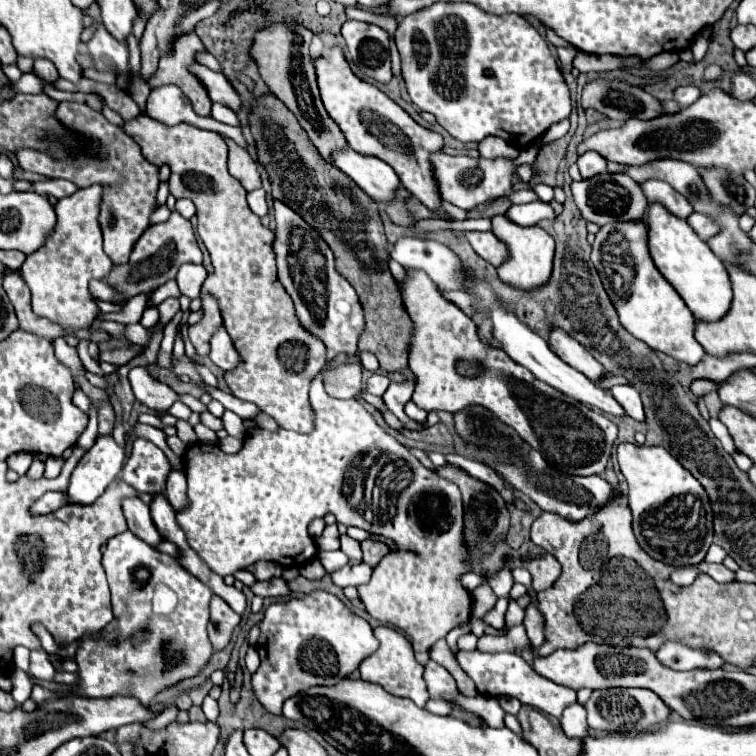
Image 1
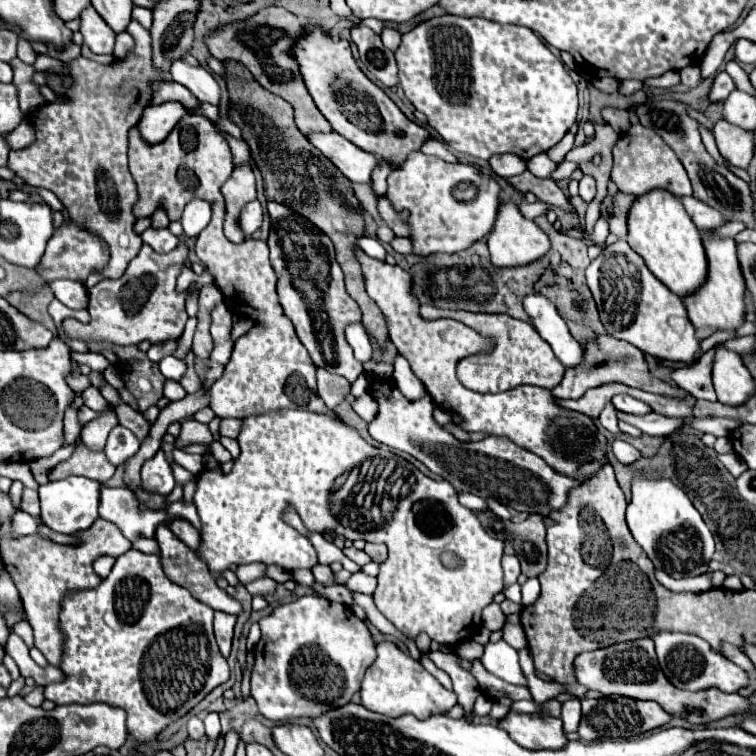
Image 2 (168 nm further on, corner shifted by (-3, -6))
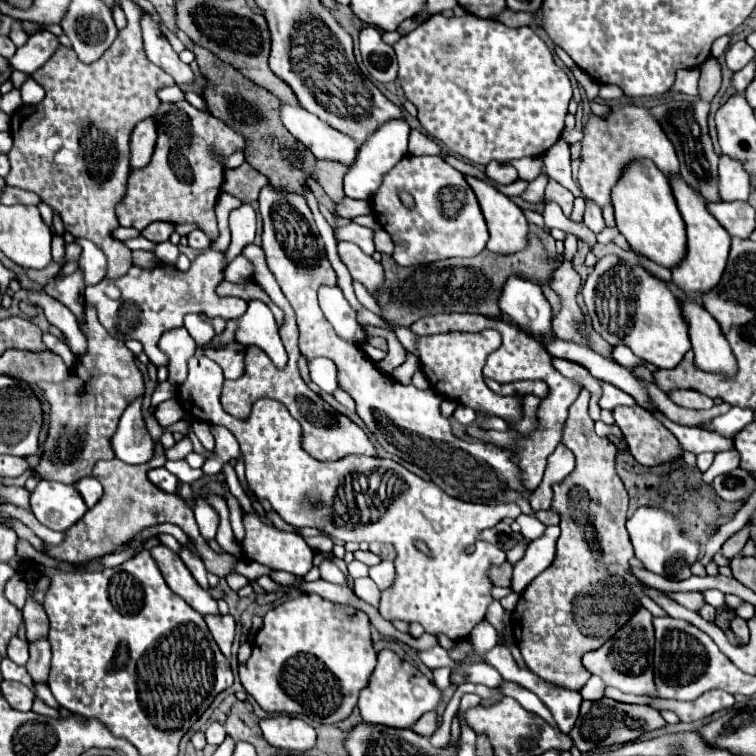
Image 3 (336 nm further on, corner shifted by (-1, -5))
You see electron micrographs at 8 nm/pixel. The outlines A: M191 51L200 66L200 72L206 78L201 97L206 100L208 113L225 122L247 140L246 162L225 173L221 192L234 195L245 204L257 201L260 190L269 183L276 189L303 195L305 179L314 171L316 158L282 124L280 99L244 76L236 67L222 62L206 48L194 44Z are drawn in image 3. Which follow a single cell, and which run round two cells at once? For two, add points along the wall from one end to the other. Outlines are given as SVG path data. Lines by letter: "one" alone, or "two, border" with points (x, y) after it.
A: two, border (246, 162), (260, 171), (269, 182)

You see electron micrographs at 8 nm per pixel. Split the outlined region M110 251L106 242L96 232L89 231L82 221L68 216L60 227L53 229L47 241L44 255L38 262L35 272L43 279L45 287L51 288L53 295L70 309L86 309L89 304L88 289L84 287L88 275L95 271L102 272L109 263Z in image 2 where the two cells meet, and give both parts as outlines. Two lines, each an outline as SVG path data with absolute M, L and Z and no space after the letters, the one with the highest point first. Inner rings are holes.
M68 216L60 227L53 229L47 241L44 255L38 262L35 272L39 279L43 279L45 287L49 287L54 280L71 280L85 284L90 273L102 272L109 263L110 251L106 242L96 232L89 231L82 221Z
M54 280L49 288L63 305L70 309L86 309L89 304L88 289L82 283L71 280Z

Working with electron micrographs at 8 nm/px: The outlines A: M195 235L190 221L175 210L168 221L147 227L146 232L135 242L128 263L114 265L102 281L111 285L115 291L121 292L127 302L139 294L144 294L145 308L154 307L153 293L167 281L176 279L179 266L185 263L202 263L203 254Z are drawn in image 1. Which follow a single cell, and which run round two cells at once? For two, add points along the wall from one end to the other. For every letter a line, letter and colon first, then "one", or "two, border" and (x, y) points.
A: one

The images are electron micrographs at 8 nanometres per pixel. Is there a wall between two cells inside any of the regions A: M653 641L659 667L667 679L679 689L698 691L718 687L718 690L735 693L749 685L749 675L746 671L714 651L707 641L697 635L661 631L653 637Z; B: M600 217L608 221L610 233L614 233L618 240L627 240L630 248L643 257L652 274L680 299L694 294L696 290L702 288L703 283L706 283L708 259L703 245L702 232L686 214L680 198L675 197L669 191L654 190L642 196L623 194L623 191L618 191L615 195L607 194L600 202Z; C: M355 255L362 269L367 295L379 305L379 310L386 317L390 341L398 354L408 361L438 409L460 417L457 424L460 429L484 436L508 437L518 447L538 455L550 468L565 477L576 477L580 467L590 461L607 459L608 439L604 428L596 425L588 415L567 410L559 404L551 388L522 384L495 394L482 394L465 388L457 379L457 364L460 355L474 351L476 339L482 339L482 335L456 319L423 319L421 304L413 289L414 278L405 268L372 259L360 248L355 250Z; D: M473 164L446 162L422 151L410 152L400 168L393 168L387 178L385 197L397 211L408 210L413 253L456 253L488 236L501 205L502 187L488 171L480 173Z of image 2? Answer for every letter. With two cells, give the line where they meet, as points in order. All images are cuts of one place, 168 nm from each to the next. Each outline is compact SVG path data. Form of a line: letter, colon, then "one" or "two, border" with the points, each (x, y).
A: one
B: two, border (637, 196), (627, 213), (627, 239)
C: one
D: one

